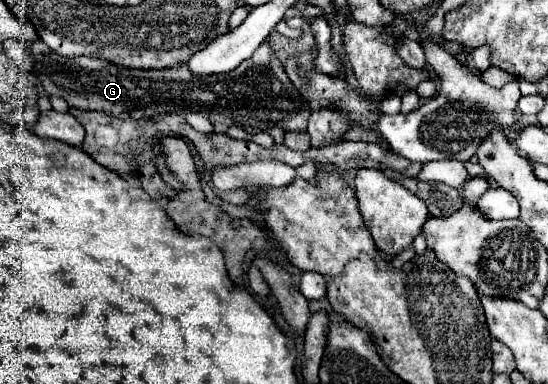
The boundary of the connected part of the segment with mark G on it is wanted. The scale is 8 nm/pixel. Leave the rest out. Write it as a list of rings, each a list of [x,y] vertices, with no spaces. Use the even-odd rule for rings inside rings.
[[[41,40],[29,42],[29,46],[33,50],[35,74],[41,80],[43,90],[49,96],[63,98],[69,106],[79,110],[101,110],[117,118],[135,120],[187,112],[199,112],[209,118],[209,114],[219,112],[249,128],[271,130],[273,126],[279,126],[285,132],[307,130],[307,118],[311,114],[309,102],[301,98],[267,42],[263,42],[249,60],[241,62],[241,66],[229,74],[217,74],[217,84],[215,76],[197,76],[187,68],[187,64],[161,70],[135,70],[119,66],[87,70],[71,66],[65,58],[53,54],[53,50],[49,50]]]

